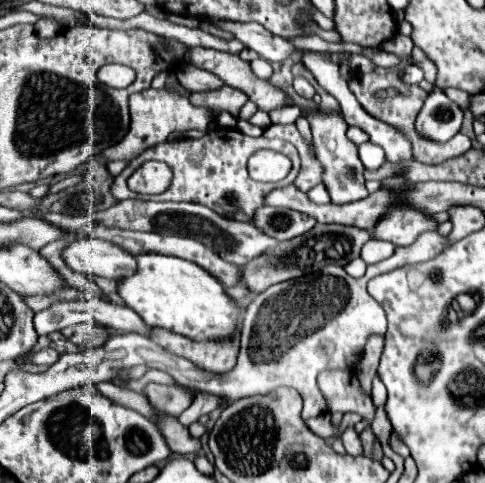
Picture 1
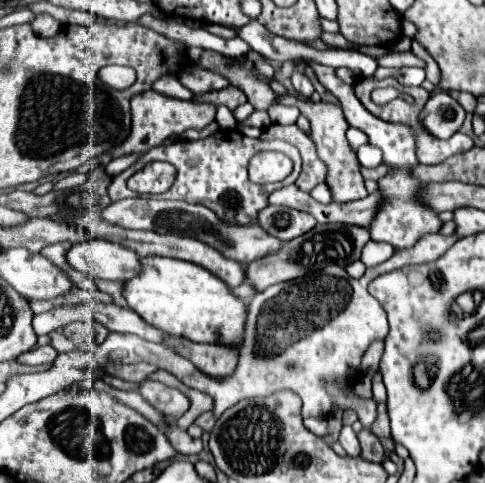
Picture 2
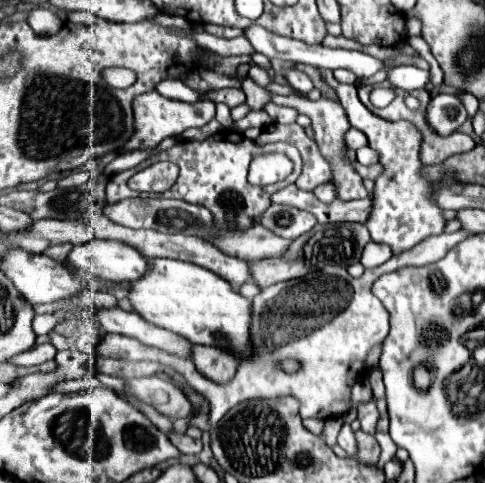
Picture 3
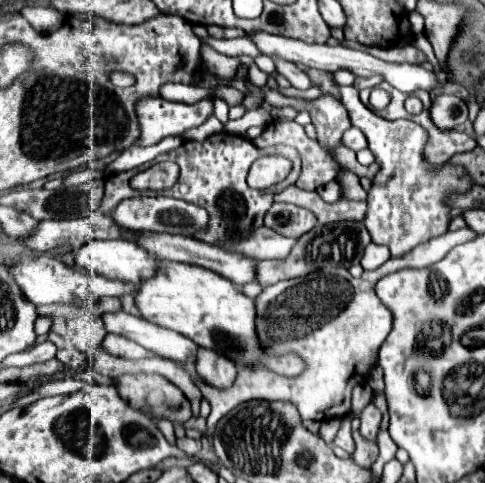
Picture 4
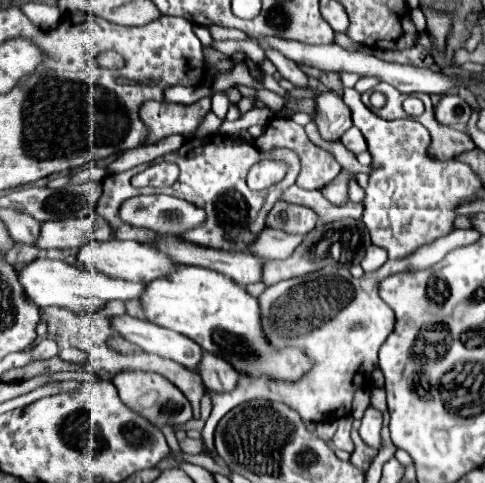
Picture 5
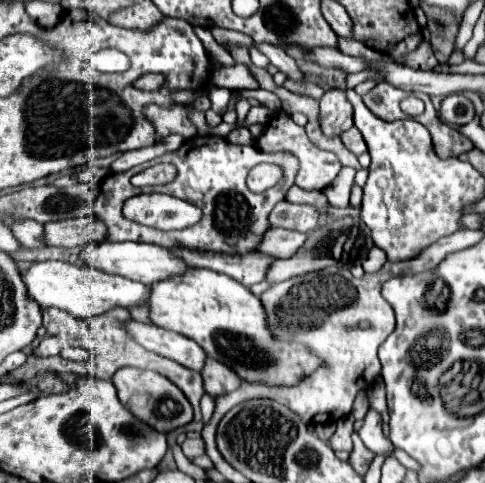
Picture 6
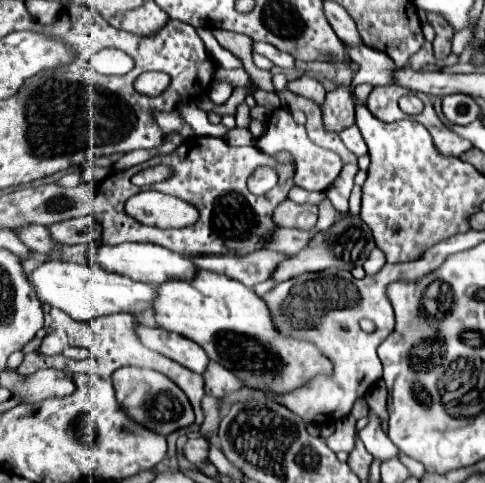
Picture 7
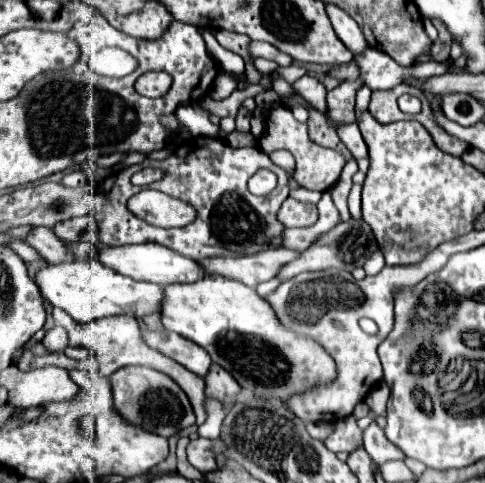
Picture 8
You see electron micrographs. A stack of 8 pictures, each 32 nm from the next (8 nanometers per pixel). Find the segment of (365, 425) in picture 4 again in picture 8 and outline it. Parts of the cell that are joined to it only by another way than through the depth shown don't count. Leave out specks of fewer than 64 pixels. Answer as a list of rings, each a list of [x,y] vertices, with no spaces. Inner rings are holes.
[[[372,420],[372,424],[362,432],[362,442],[366,452],[372,456],[372,460],[380,466],[388,460],[402,460],[404,454],[400,448],[396,448],[386,436],[384,430]]]

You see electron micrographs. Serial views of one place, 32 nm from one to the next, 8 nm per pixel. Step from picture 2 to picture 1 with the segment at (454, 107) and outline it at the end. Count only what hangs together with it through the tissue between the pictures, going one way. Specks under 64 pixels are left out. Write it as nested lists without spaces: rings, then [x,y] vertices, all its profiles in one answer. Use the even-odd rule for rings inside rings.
[[[432,88],[422,110],[416,116],[416,132],[426,140],[448,142],[460,132],[460,126],[462,110],[444,98],[442,90]]]

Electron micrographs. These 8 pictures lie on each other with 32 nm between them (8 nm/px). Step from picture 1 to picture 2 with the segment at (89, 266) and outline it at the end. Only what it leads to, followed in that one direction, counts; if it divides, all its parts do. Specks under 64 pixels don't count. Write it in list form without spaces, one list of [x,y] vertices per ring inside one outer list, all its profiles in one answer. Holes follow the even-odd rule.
[[[98,238],[72,244],[72,248],[66,252],[66,260],[82,274],[118,282],[126,282],[140,272],[138,254],[116,242]]]

